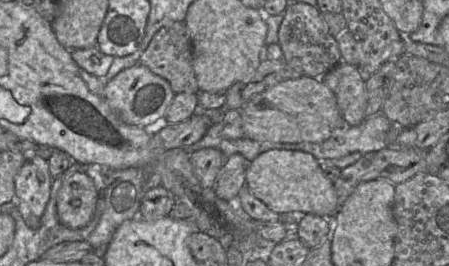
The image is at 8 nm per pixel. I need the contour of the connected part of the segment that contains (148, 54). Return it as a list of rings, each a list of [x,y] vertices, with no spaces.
[[[177,21],[158,30],[147,49],[141,55],[139,64],[167,80],[175,94],[198,93],[199,88],[192,64],[193,50],[190,32],[184,21]]]

